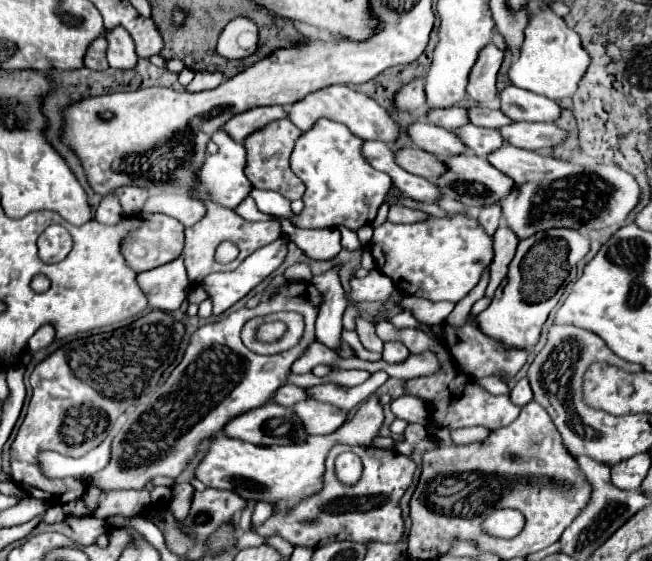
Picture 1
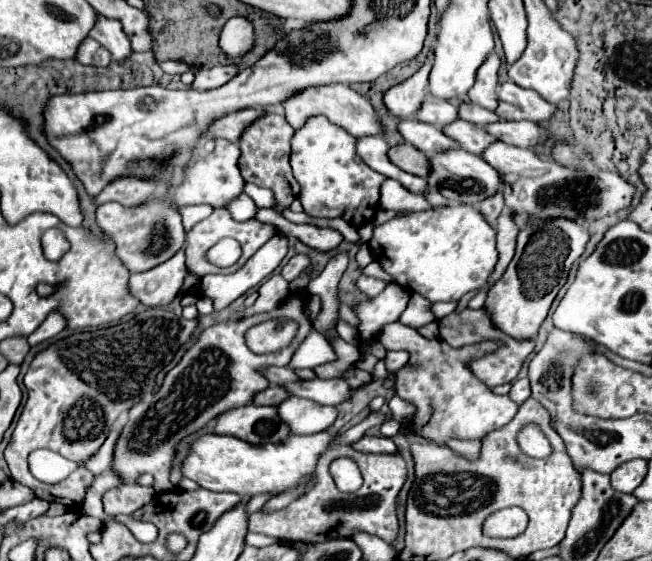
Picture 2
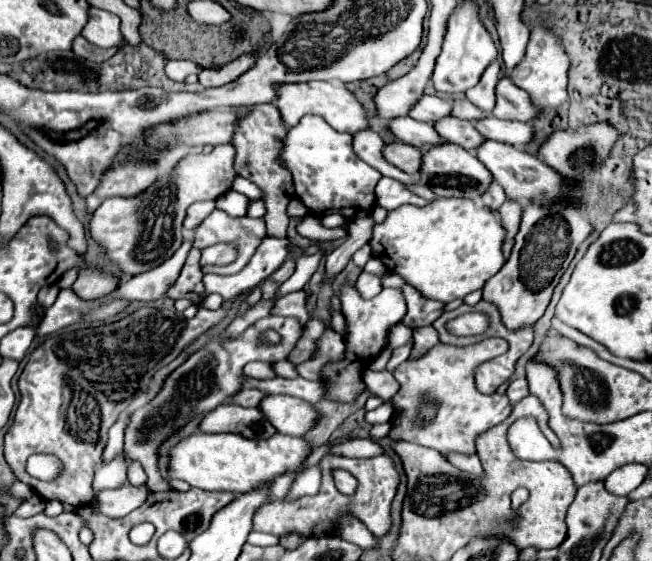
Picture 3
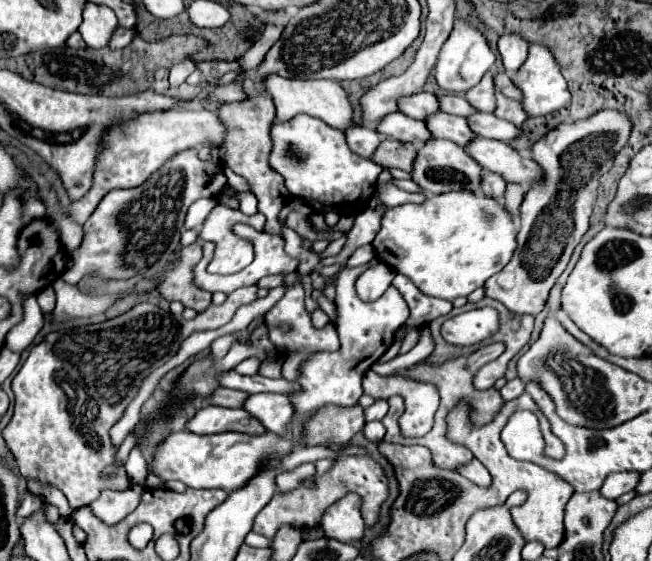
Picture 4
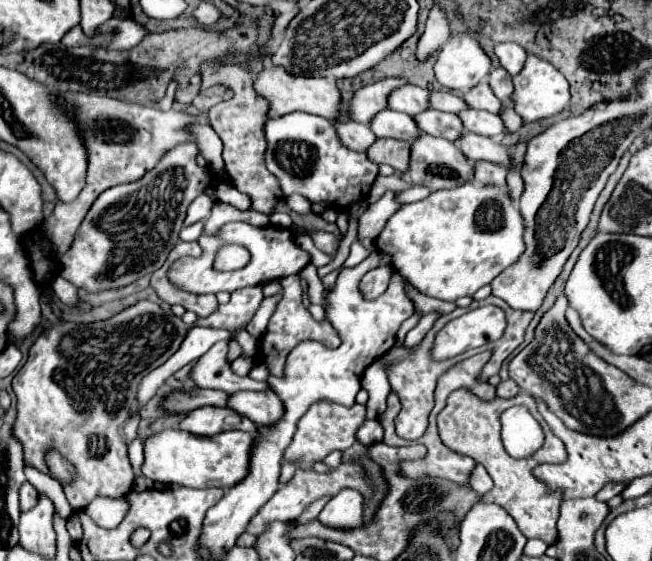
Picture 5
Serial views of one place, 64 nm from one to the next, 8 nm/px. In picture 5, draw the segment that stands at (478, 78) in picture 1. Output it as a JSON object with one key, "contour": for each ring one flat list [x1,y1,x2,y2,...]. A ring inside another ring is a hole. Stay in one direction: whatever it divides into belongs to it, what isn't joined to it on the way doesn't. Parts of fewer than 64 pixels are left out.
{"contour":[[482,80,480,84,476,84,468,94,464,94,464,100,470,108,476,108,476,110,488,110,488,112,494,112,498,114,500,112,500,100,496,98,496,94,488,88,488,82]]}

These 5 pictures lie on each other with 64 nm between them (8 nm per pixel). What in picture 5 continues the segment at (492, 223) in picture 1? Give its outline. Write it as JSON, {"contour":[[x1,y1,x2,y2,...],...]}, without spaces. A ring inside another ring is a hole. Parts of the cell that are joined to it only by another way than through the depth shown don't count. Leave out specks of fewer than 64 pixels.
{"contour":[[474,162,474,180,478,184,506,184,506,166,498,162]]}

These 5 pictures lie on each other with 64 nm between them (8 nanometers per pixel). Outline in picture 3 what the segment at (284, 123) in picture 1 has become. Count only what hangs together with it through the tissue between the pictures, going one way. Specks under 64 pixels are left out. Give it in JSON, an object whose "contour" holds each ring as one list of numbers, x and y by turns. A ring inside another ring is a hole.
{"contour":[[256,104,256,106,244,108,242,116,236,122,236,132,232,136,232,146,236,148,234,170,262,190,262,202,266,206,266,216,264,216,266,234,276,238,286,238,286,228,288,228,286,206,294,198,288,170,276,162,278,150,282,148,284,132,286,132,286,126,280,120,278,108,274,104]]}

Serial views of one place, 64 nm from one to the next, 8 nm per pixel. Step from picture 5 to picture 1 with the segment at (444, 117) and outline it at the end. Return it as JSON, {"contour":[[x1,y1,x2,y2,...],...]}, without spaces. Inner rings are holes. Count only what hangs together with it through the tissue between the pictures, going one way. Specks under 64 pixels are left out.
{"contour":[[464,124,462,128,456,128,454,134,464,142,466,148,470,148,480,158,486,158,492,150,496,150,504,144,498,130,480,128,480,126,474,126,474,124]]}

